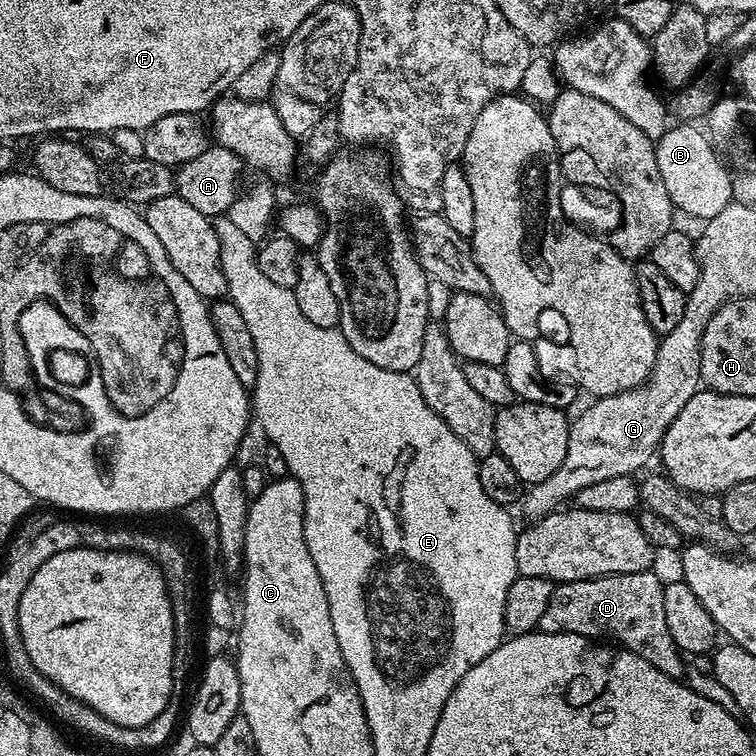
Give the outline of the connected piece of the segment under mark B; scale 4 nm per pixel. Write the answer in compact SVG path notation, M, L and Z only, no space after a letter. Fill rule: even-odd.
M688 122L677 125L669 127L655 141L658 170L661 171L662 182L665 183L673 207L677 211L682 210L694 218L701 218L701 221L707 222L733 203L735 196L731 171L703 129L700 131L696 128L697 125ZM710 189L712 193L704 191Z

